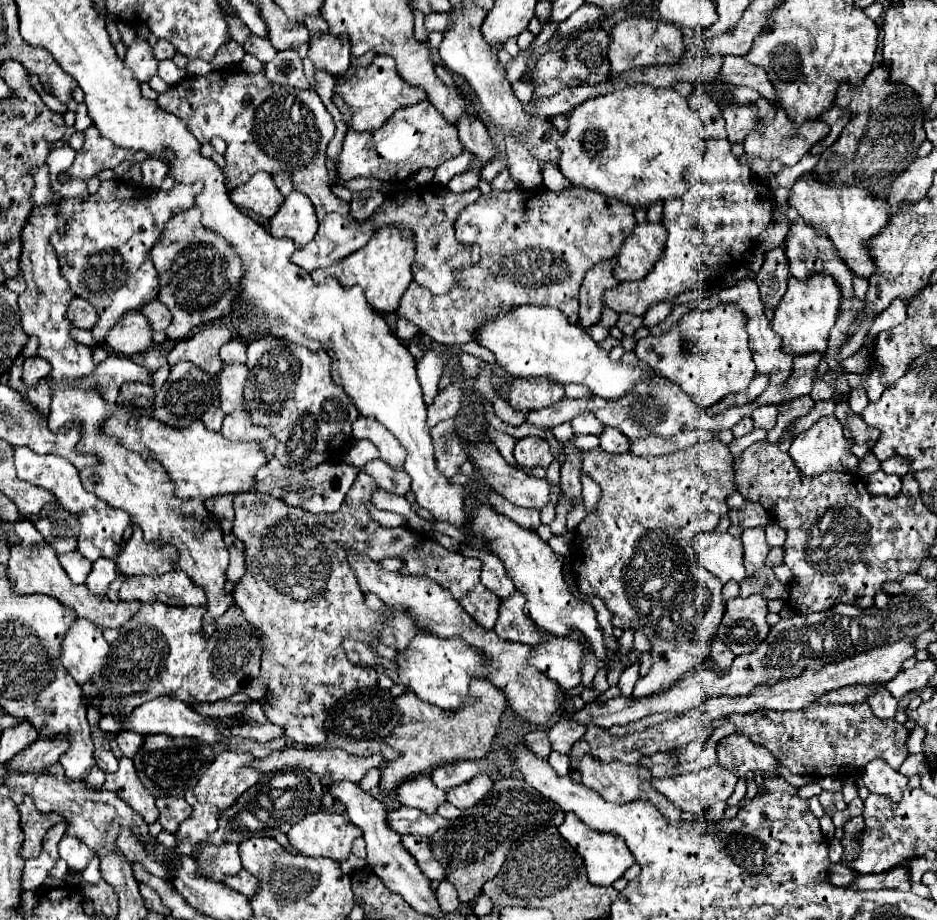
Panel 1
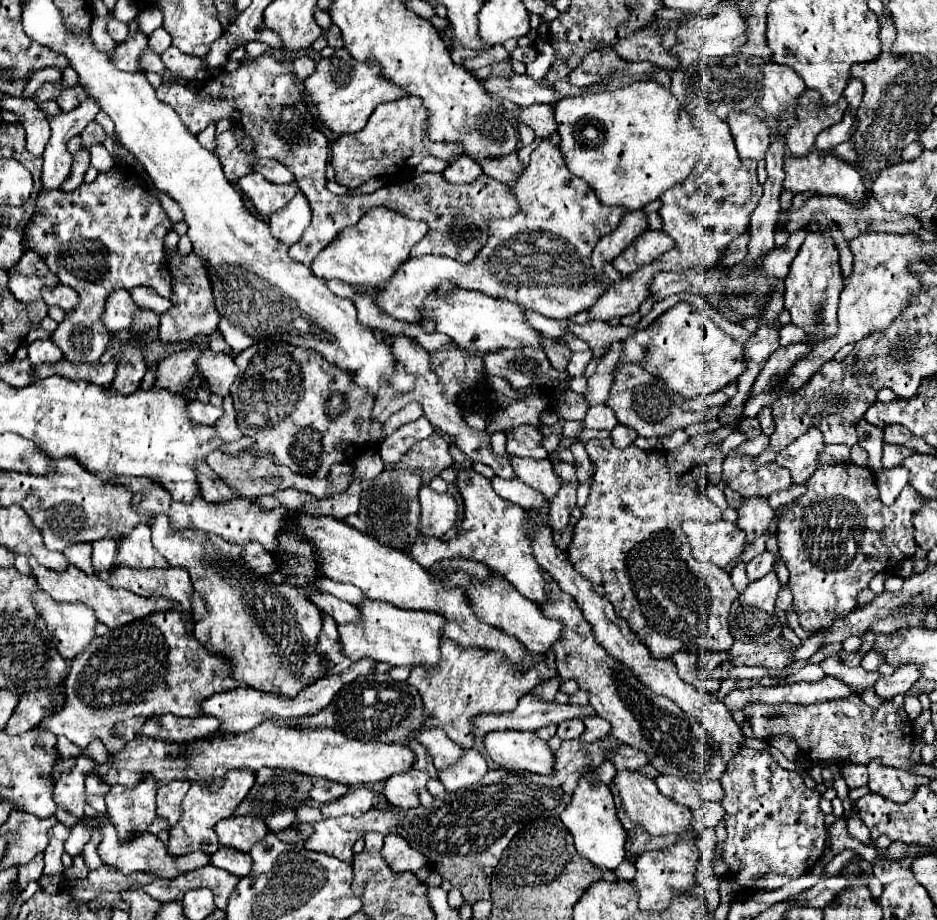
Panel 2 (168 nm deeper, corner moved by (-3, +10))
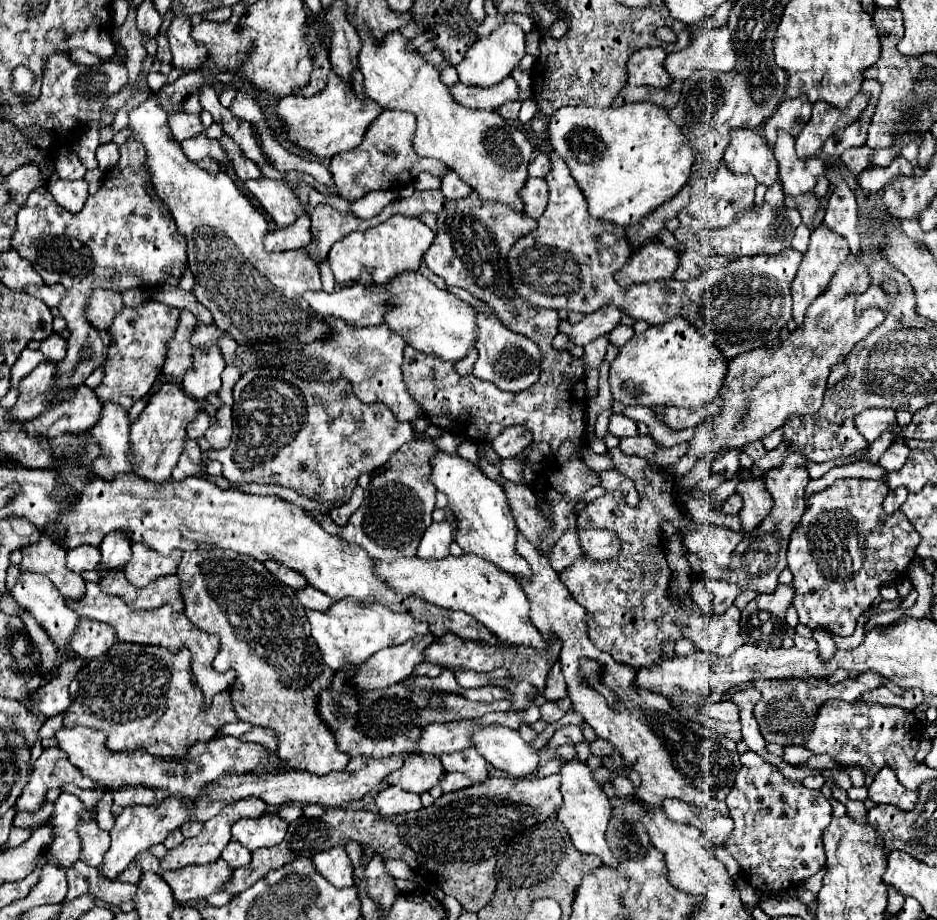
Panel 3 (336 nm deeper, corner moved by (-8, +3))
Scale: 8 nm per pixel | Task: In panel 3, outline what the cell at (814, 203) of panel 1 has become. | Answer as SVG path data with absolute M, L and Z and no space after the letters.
M777 133L773 153L779 161L779 181L785 195L801 195L813 191L817 177L825 175L827 165L823 159L799 159L795 155L795 137L789 133Z

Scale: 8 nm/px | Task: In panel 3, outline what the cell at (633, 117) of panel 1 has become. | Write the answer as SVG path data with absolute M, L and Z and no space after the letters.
M633 103L625 107L561 107L549 117L547 125L553 151L567 163L573 179L583 191L589 213L597 219L611 221L621 227L635 225L641 217L675 197L687 183L693 163L693 153L681 129L669 121L665 109L649 103Z

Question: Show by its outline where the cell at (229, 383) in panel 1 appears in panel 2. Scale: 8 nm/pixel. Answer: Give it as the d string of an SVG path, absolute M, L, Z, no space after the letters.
M206 350L204 354L200 354L200 374L204 374L204 380L212 394L226 396L230 394L230 386L238 378L240 368L234 364L232 356Z

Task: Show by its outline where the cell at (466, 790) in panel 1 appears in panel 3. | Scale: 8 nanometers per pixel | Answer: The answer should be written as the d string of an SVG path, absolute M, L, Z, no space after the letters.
M473 747L457 751L457 753L441 755L441 761L443 761L447 773L457 771L457 773L463 773L463 775L471 777L473 781L485 781L487 775L489 775L487 761Z

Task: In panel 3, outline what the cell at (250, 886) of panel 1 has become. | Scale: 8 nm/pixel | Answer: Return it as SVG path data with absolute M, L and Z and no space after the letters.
M231 839L231 841L227 843L227 847L223 849L223 853L221 853L221 859L225 859L231 869L239 869L239 867L249 865L249 861L251 861L251 851L245 849L239 841Z

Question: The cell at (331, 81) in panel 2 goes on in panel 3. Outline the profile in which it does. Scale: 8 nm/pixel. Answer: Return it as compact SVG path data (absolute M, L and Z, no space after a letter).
M331 73L325 91L313 97L283 97L275 105L275 113L283 121L283 131L293 145L321 159L331 159L337 153L351 151L363 141L367 127L381 113L381 107L377 107L371 99L361 101L349 83L341 81L335 73Z

